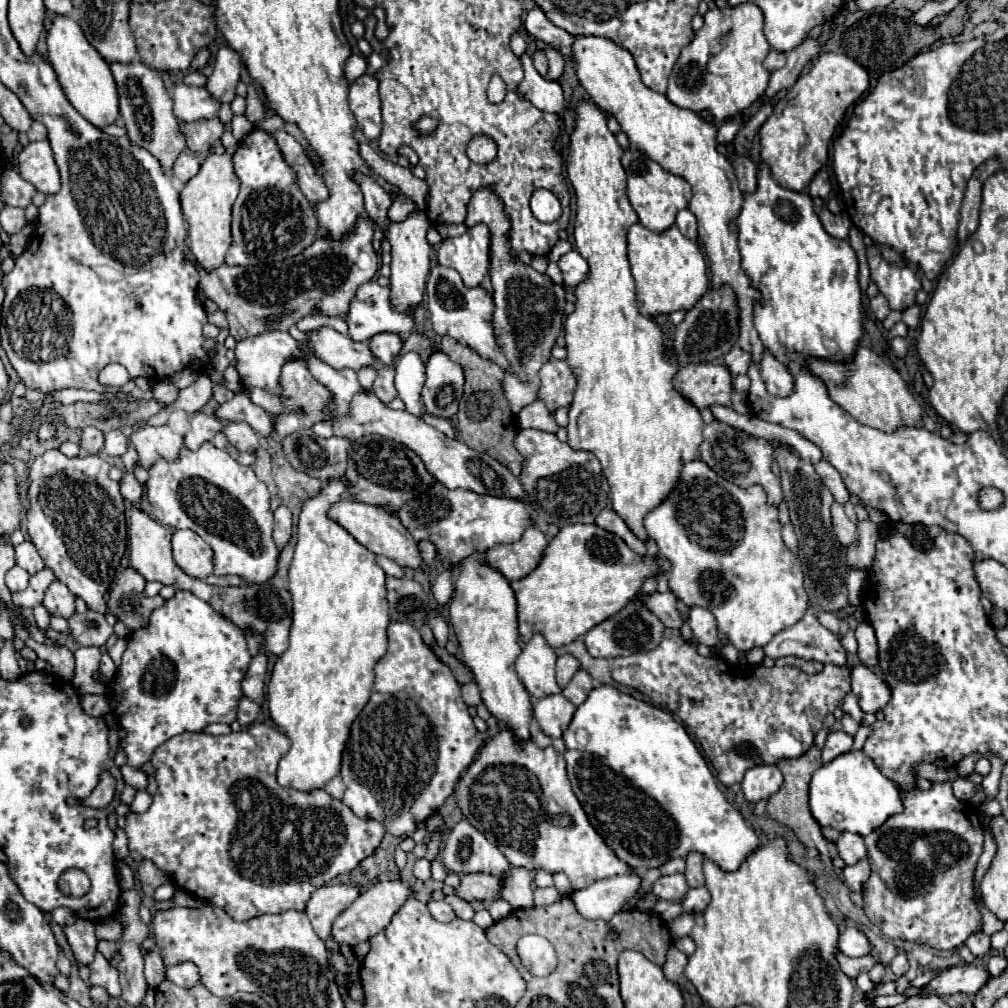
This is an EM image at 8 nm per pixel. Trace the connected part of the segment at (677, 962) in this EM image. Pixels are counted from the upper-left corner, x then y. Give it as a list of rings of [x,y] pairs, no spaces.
[[[674,945],[670,947],[668,951],[668,957],[666,957],[666,963],[664,963],[664,975],[678,983],[678,985],[684,985],[690,989],[690,993],[696,993],[696,989],[692,987],[692,983],[688,983],[688,979],[684,979],[684,963],[688,963],[688,957],[684,953],[680,953]]]

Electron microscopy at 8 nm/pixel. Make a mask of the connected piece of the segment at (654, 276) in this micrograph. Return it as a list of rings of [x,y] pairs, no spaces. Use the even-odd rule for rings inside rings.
[[[640,223],[632,225],[628,231],[628,259],[636,279],[636,301],[644,317],[688,311],[710,287],[708,265],[700,245],[684,237],[676,225],[664,233],[652,233]]]

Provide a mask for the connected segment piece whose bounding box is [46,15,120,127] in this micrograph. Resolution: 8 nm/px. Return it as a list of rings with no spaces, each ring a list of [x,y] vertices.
[[[54,15],[52,27],[46,35],[48,45],[48,63],[58,75],[60,87],[72,107],[88,119],[96,127],[104,127],[114,123],[120,117],[118,109],[118,95],[116,95],[116,83],[112,79],[108,63],[96,55],[96,49],[84,39],[84,33],[78,25],[78,21],[72,15]]]

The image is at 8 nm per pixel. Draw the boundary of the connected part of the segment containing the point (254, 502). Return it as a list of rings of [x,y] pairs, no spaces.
[[[204,443],[198,451],[182,447],[178,461],[168,463],[164,459],[148,471],[150,479],[146,481],[146,499],[150,503],[150,515],[174,529],[190,529],[198,533],[214,551],[214,575],[236,575],[242,581],[266,583],[278,571],[280,547],[272,539],[272,511],[270,511],[270,491],[258,481],[252,467],[240,465],[226,451],[216,449],[212,443]]]

